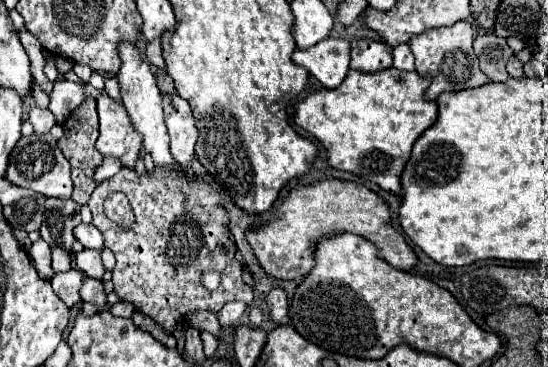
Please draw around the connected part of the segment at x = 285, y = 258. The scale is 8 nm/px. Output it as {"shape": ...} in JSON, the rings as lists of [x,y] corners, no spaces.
{"shape":[[[341,179],[297,185],[283,199],[277,219],[269,221],[257,231],[247,233],[247,241],[251,243],[261,267],[269,275],[277,279],[301,281],[315,267],[317,241],[341,233],[355,233],[373,241],[381,249],[381,257],[397,269],[409,271],[419,263],[415,251],[407,245],[399,229],[391,223],[391,211],[387,201],[359,183]]]}

